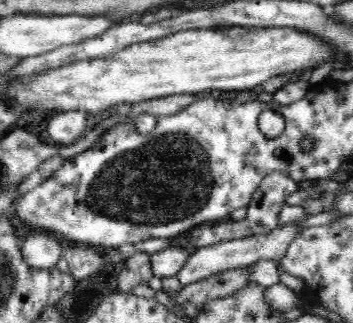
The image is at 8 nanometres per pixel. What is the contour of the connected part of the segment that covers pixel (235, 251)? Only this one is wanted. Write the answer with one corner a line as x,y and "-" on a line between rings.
286,224
286,226
278,226
274,230
270,230
268,234
262,236
248,236
246,238
224,240
220,244
214,246
204,246
196,249
188,258
186,265
176,274
179,282
184,285
194,284
194,282
202,282
202,279
211,277
213,274
220,272
228,272
234,268
244,268
244,266
252,266
258,260
274,260
279,262
286,254
289,245
303,232
303,226
297,224

